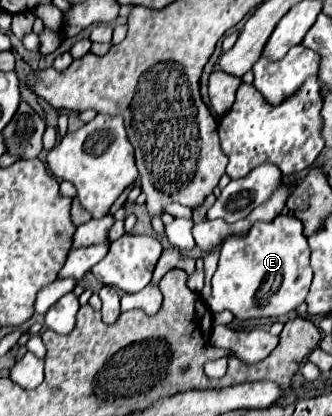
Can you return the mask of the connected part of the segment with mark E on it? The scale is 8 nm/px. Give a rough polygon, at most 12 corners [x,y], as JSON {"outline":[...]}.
{"outline":[[254,222],[222,244],[204,302],[284,316],[312,276],[302,222]]}

